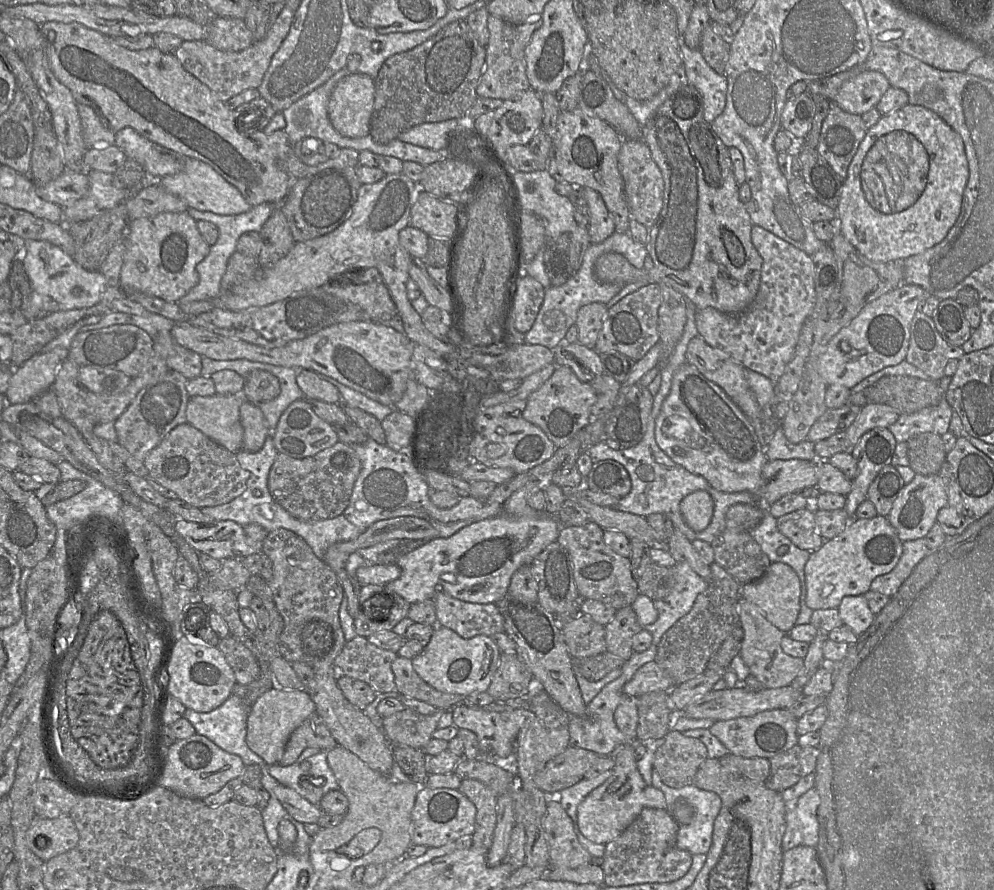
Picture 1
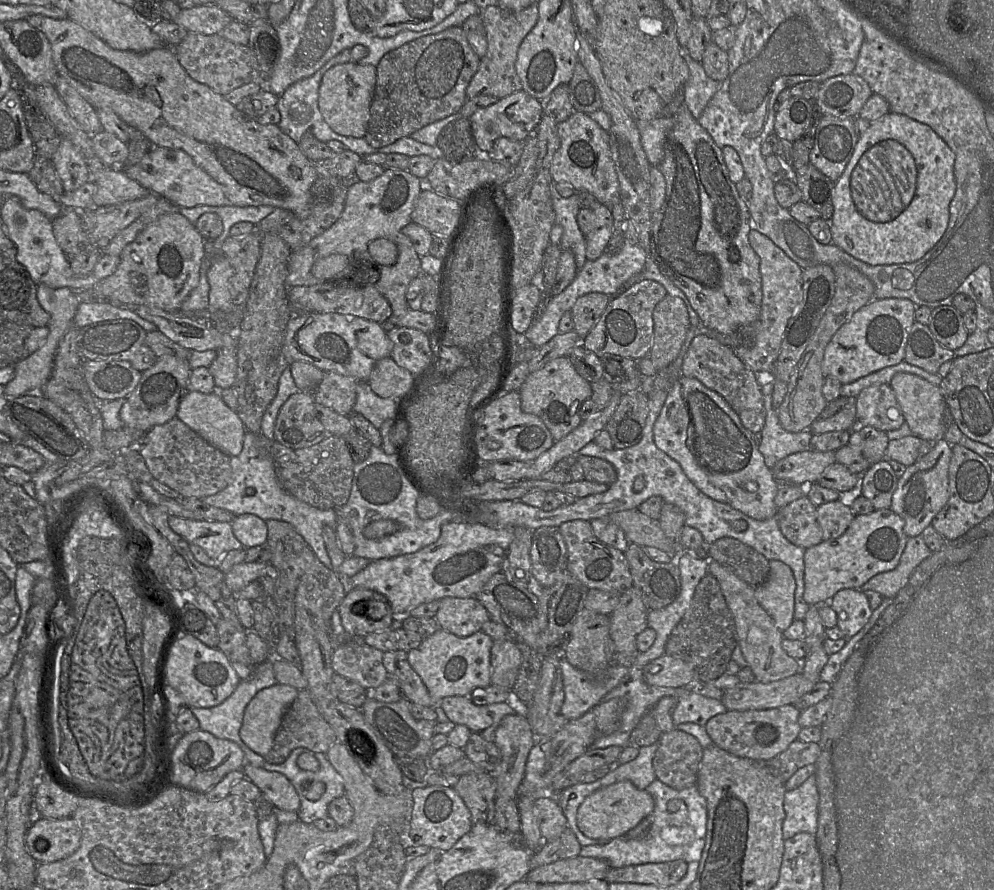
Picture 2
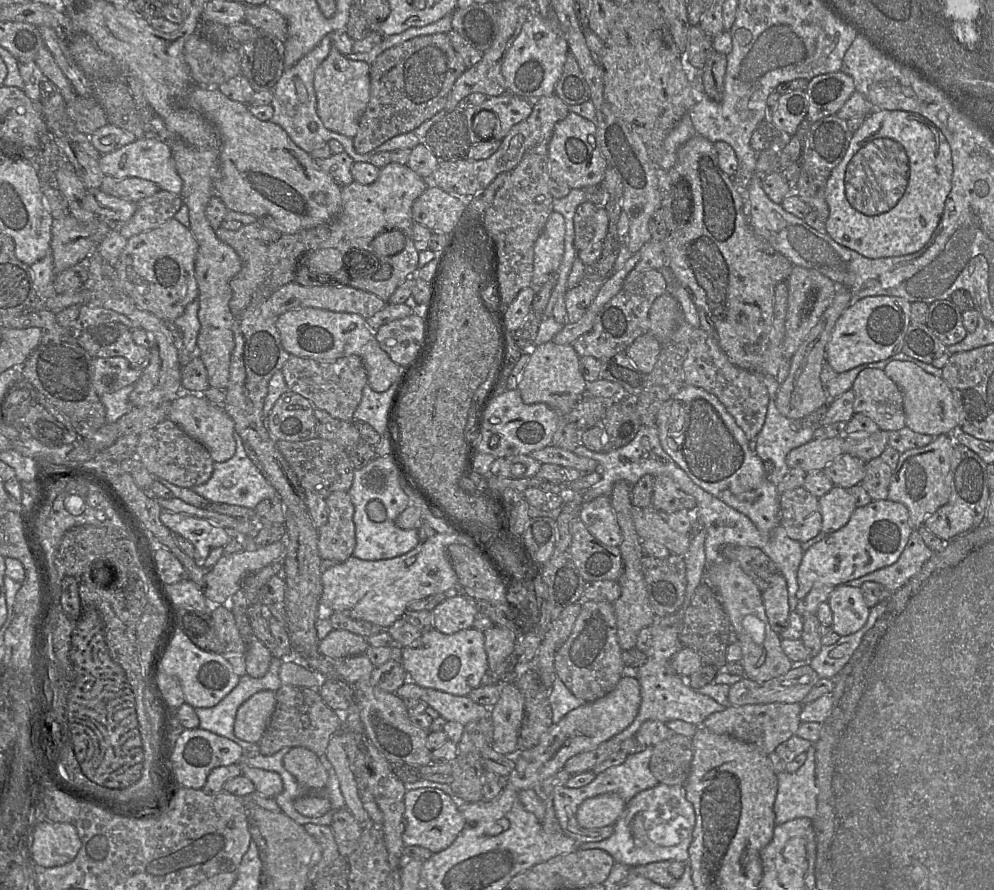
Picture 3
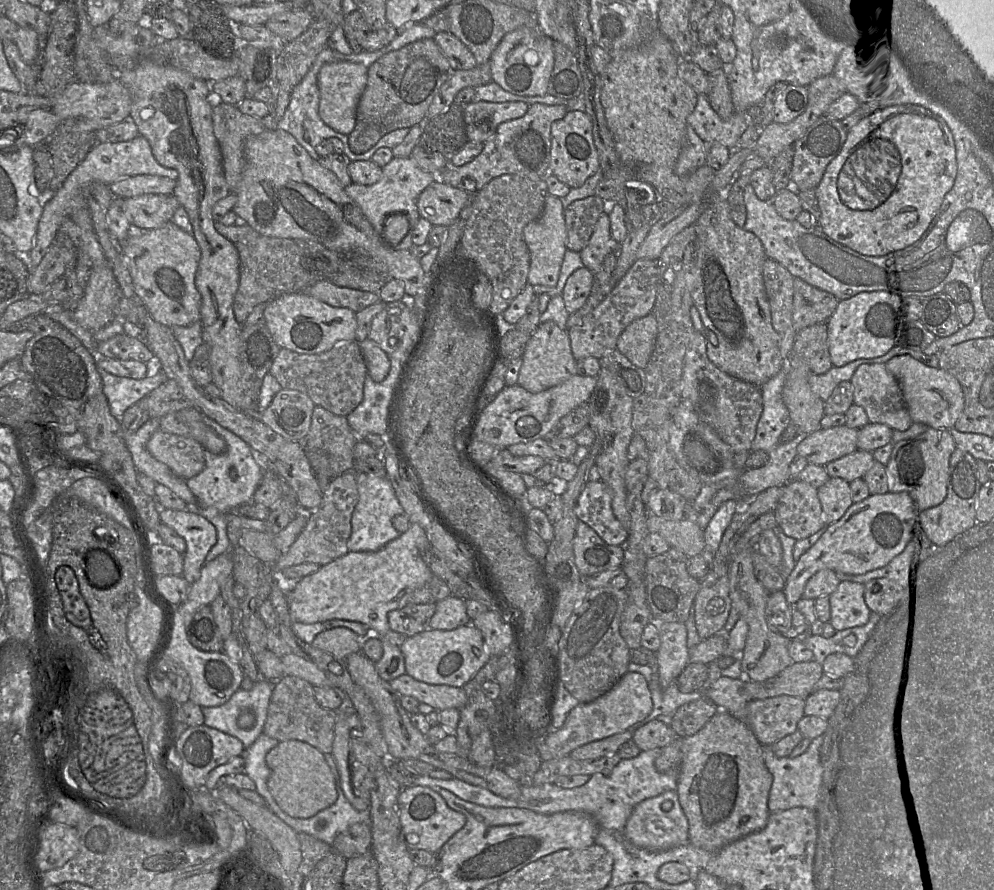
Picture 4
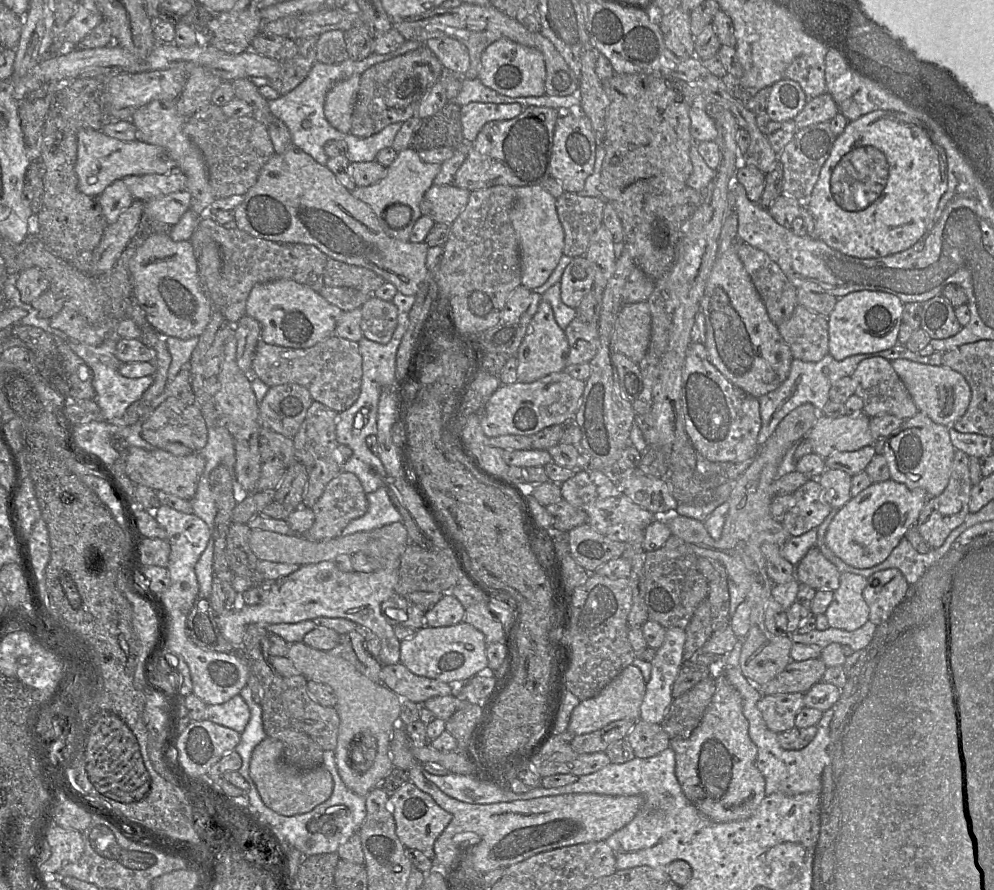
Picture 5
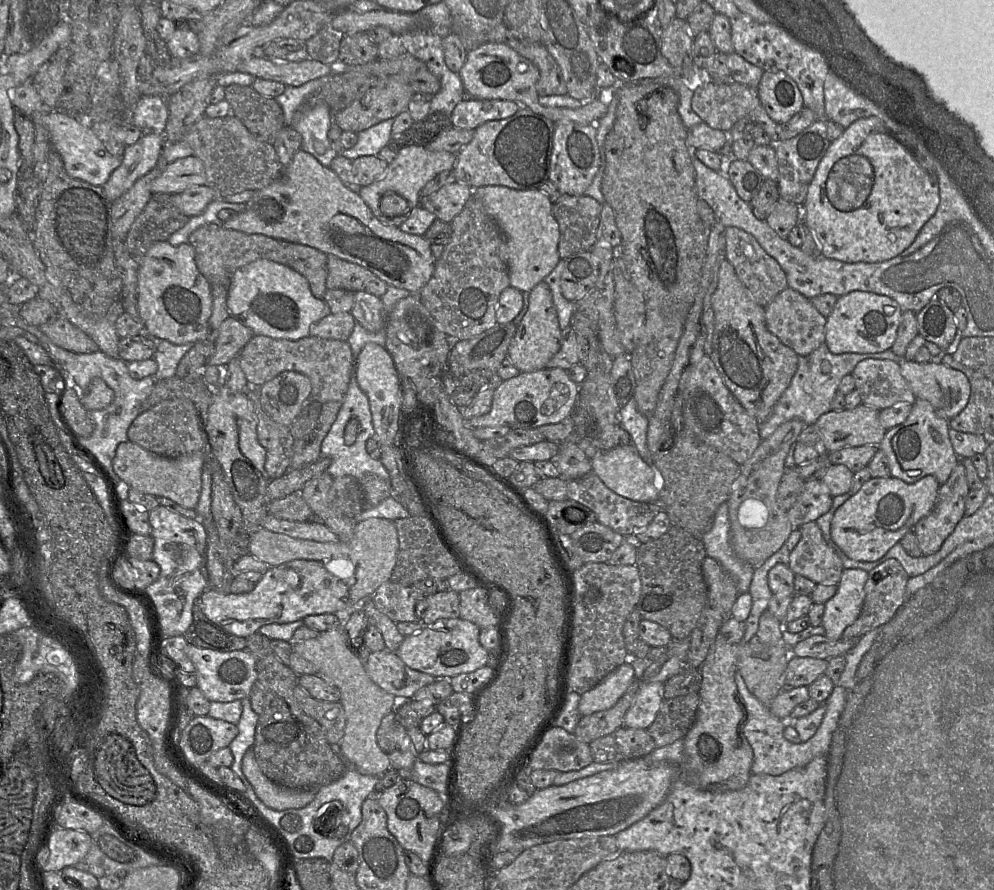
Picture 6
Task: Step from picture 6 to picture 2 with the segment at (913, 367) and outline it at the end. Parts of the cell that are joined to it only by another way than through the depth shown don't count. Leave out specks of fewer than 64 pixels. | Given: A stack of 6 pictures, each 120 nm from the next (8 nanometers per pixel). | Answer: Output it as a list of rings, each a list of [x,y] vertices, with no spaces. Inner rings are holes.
[[[899,372],[892,377],[890,387],[901,406],[905,422],[914,436],[929,441],[936,441],[943,437],[946,428],[953,420],[951,415],[948,415],[948,407],[940,386],[917,375]]]

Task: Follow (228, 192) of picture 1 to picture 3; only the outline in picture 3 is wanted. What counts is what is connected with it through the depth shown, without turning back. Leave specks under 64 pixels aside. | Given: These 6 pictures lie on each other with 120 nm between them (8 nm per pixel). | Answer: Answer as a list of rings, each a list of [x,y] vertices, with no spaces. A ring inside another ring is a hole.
[[[144,136],[113,152],[103,154],[99,159],[102,172],[113,178],[136,177],[152,181],[160,190],[179,195],[183,182],[178,175],[172,158],[171,147],[157,137]]]

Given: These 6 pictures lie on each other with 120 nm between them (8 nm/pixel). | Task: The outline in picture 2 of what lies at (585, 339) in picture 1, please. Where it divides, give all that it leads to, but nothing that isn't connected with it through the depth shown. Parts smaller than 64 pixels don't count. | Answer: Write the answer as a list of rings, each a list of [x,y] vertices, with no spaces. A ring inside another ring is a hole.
[[[591,292],[580,296],[576,300],[570,313],[574,323],[574,330],[581,339],[598,322],[610,298],[610,296],[603,293]]]

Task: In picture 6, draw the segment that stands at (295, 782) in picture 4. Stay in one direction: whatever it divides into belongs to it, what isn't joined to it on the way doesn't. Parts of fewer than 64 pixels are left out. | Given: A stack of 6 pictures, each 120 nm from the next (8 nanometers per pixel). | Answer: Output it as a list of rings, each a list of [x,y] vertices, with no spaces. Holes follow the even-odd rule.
[[[252,748],[243,756],[242,771],[262,803],[277,811],[305,807],[315,798],[318,790],[292,789],[271,781],[261,771]]]

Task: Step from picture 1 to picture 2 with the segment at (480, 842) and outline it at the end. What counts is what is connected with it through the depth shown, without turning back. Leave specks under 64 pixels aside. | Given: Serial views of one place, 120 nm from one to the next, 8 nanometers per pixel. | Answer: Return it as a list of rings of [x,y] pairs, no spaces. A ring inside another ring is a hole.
[[[490,773],[464,774],[454,790],[469,809],[473,823],[494,825],[496,782]]]

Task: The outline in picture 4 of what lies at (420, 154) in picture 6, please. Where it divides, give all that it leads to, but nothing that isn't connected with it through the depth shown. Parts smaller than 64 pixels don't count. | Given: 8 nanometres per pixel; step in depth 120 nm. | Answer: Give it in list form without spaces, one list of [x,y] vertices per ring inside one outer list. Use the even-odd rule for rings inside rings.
[[[393,157],[393,159],[382,168],[382,176],[378,182],[373,185],[351,183],[345,187],[345,191],[360,207],[375,232],[380,236],[380,239],[384,241],[383,230],[387,217],[394,213],[406,214],[409,221],[408,232],[398,245],[392,247],[397,250],[411,250],[414,247],[412,243],[413,231],[420,219],[417,199],[422,191],[435,182],[435,180],[436,174],[421,169],[411,157]]]

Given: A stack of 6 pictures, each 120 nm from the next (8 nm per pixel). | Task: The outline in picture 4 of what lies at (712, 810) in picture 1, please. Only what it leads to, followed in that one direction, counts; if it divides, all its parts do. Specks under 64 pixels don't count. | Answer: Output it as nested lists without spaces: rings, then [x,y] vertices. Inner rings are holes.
[[[677,790],[666,791],[637,804],[627,820],[625,835],[635,846],[649,850],[667,850],[689,843],[689,824]]]

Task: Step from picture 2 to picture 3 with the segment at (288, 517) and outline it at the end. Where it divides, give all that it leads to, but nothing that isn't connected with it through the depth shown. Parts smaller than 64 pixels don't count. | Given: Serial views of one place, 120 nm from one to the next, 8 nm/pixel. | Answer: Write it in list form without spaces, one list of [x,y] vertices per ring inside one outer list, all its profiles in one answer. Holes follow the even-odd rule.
[[[236,431],[234,432],[234,439],[236,442],[234,456],[225,462],[214,462],[210,479],[206,483],[194,486],[191,489],[208,501],[238,505],[251,509],[255,509],[257,504],[264,499],[278,498],[274,487],[265,479],[246,454],[241,436]]]

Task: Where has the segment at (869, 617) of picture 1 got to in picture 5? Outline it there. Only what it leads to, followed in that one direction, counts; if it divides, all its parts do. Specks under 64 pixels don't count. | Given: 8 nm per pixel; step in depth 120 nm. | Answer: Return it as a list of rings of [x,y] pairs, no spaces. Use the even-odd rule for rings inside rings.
[[[841,573],[839,588],[825,612],[830,627],[853,631],[869,621],[869,607],[863,596],[867,582],[864,576]]]

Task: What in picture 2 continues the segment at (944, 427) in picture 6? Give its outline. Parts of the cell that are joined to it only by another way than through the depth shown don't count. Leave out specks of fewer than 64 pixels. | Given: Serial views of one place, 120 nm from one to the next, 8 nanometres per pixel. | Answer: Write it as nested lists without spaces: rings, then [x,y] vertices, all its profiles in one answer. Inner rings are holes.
[[[944,437],[936,440],[930,452],[907,466],[903,475],[898,478],[890,509],[904,520],[904,533],[907,537],[919,536],[926,527],[931,526],[933,518],[948,500],[951,448],[952,445]]]

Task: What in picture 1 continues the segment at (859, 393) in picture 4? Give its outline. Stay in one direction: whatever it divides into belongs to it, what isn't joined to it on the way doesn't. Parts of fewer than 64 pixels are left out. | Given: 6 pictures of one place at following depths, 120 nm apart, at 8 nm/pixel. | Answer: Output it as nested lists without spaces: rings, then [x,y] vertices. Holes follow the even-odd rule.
[[[868,404],[846,430],[846,451],[852,452],[861,436],[874,428],[888,428],[899,418],[899,413],[883,404]]]

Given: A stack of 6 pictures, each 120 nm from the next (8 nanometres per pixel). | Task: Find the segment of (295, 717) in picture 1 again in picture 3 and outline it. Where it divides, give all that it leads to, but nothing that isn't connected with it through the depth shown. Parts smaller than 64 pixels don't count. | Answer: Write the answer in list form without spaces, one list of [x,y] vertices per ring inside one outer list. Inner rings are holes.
[[[262,690],[252,695],[237,710],[234,733],[244,741],[259,743],[276,704],[275,692]]]

